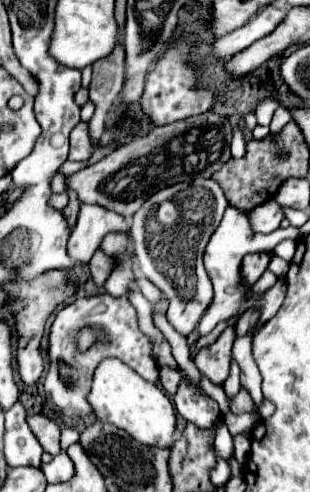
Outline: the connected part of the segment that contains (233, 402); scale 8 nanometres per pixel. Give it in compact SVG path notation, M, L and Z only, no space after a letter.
M240 389L240 393L238 393L234 399L230 399L230 409L232 409L232 413L236 413L236 415L254 411L254 401L252 401L250 393L248 393L246 389Z

